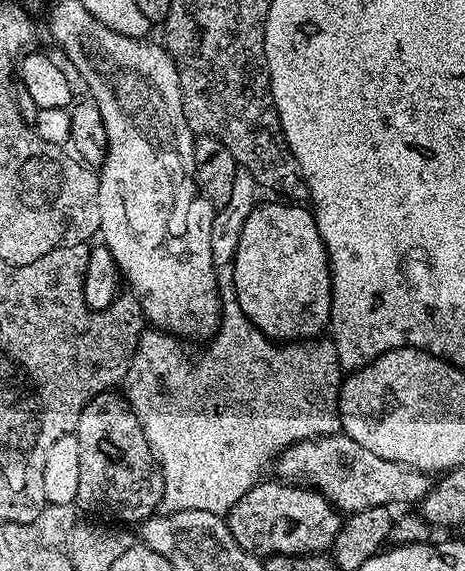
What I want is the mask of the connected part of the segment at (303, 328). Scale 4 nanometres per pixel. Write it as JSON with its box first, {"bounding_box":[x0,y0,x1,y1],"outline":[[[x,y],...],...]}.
{"bounding_box":[232,205,330,339],"outline":[[[290,205],[286,217],[278,209],[253,209],[234,248],[232,272],[234,293],[251,325],[270,335],[278,328],[280,334],[288,334],[292,339],[306,339],[314,335],[309,333],[327,328],[330,267],[318,228],[307,208]]]}

